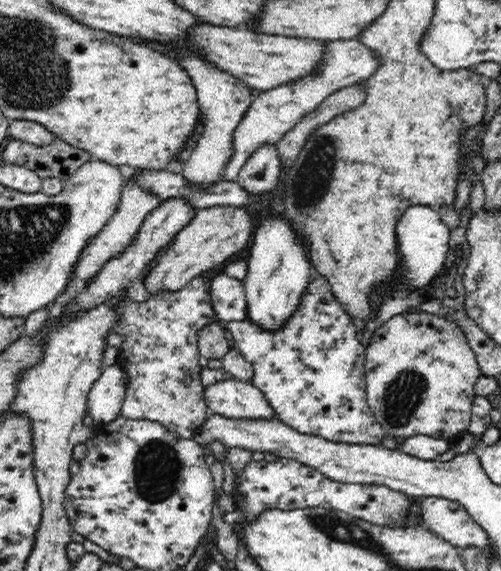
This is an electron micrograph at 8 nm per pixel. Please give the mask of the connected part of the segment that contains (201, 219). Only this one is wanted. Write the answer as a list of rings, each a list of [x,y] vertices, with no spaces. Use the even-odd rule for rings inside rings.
[[[216,206],[197,210],[190,224],[176,234],[148,268],[144,276],[146,290],[152,295],[160,290],[180,290],[203,272],[228,263],[232,256],[248,246],[252,224],[244,207]]]

